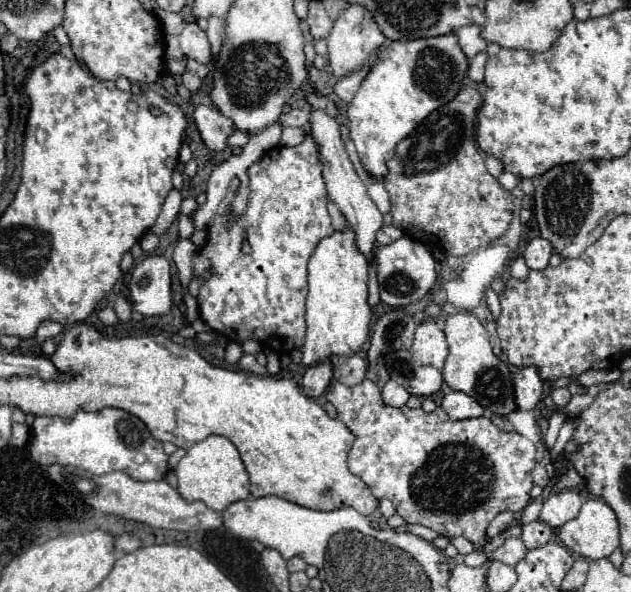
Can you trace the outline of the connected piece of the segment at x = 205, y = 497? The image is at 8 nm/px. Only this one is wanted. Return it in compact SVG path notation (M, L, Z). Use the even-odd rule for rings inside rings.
M211 435L193 445L175 467L175 475L179 479L177 491L185 501L203 501L213 511L223 511L227 505L249 497L249 477L241 463L239 451L229 439L219 435Z

